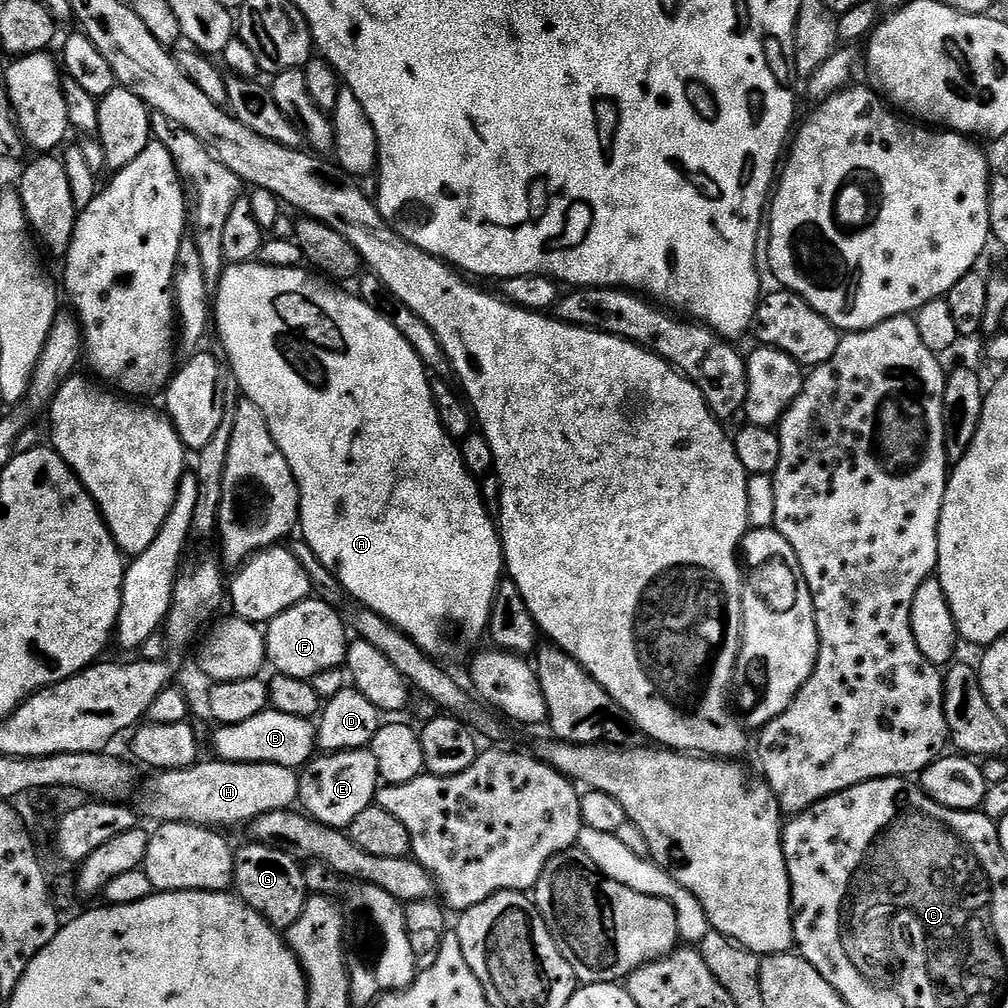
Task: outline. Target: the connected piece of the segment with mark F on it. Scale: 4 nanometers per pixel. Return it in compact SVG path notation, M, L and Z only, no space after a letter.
M309 598L269 620L264 637L267 663L271 667L273 664L279 675L298 678L301 682L311 681L312 676L322 674L322 670L341 667L348 659L350 635L336 611L326 600Z

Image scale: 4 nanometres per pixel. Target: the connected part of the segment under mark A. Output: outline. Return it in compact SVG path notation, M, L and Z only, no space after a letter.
M259 262L229 263L214 291L214 332L216 328L220 344L228 355L227 367L237 379L239 391L247 400L254 402L258 410L262 410L270 434L294 474L300 491L298 528L304 531L301 532L303 540L310 550L314 550L314 554L318 554L322 566L335 574L345 593L357 600L357 605L376 612L400 632L407 634L431 660L445 666L460 664L464 659L465 663L481 647L480 639L485 639L496 587L506 572L498 524L493 517L492 520L488 517L489 507L481 497L477 477L466 470L457 441L447 436L438 422L429 373L418 354L414 354L410 342L398 334L391 319L383 312L376 312L366 306L359 295L352 293L351 296L340 288L343 287L321 278L304 266L275 268Z

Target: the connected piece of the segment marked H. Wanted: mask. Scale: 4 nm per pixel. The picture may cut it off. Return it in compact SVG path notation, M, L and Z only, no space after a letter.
M215 758L206 760L198 762L185 772L170 770L149 775L149 780L144 784L144 793L140 796L145 814L153 816L156 822L185 820L213 830L228 830L224 828L232 828L235 824L251 825L252 821L257 820L262 814L283 812L297 803L300 795L300 778L291 768L277 764L235 764Z

